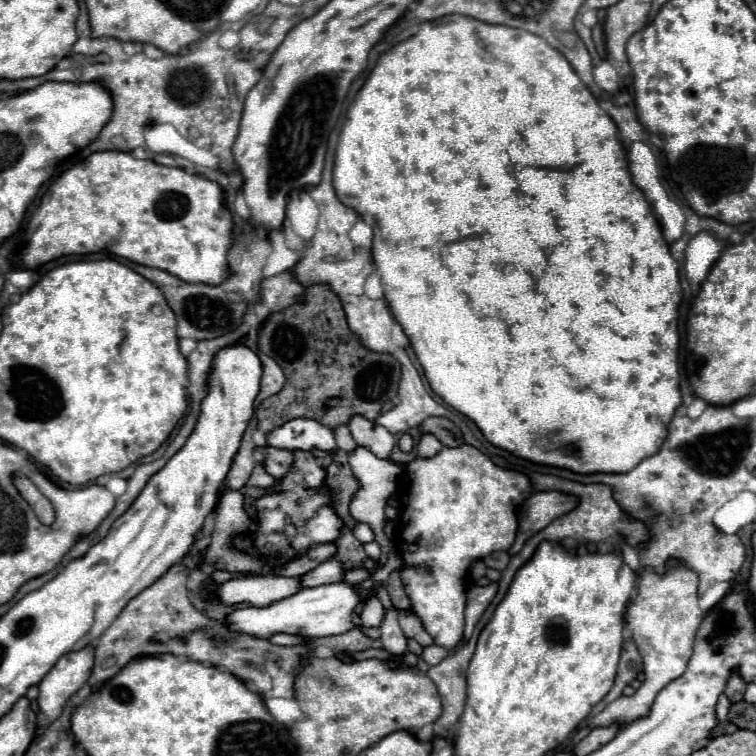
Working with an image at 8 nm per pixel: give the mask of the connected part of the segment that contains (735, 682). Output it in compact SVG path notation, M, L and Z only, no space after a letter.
M734 673L732 677L730 677L730 681L728 681L728 685L726 685L726 695L728 695L728 699L732 701L732 703L736 703L736 701L742 701L742 695L744 695L744 691L746 691L746 683Z

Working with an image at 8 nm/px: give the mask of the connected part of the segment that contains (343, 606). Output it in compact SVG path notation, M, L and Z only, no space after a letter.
M332 583L332 585L320 585L314 589L302 589L296 593L296 597L288 597L284 601L278 601L270 607L240 607L228 617L228 629L238 633L248 633L254 637L268 639L274 633L296 633L304 637L328 637L328 635L340 635L352 631L354 615L362 615L364 605L376 597L376 589L362 589L358 585L350 583Z

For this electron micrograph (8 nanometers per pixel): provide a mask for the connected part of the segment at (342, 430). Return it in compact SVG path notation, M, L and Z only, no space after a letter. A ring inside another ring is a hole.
M336 425L334 427L334 435L336 435L336 443L338 443L338 449L342 449L342 451L352 451L354 447L356 447L356 443L354 443L354 439L352 439L352 435L348 433L348 427L346 425Z

